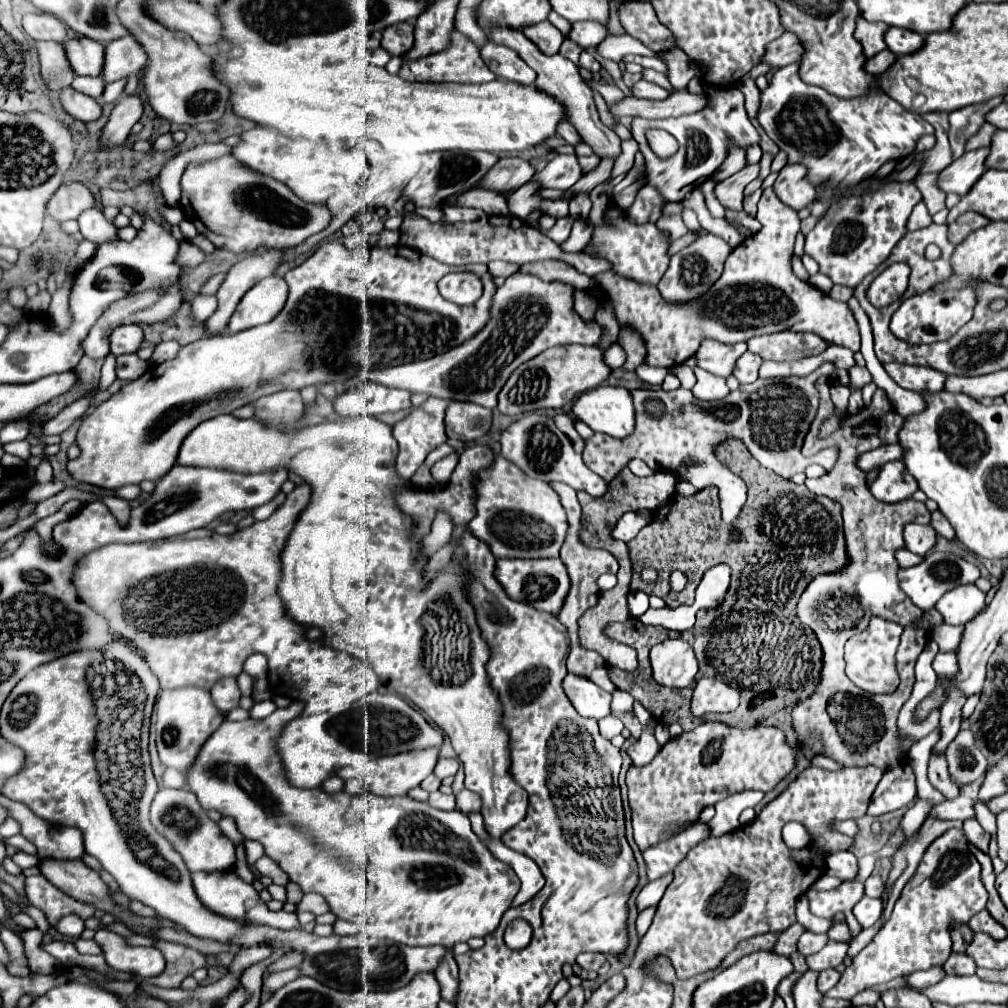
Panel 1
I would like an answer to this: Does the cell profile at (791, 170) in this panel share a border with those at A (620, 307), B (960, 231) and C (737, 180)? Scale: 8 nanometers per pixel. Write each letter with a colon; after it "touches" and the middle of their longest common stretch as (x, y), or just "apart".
A: touches (783, 201)
B: apart
C: apart

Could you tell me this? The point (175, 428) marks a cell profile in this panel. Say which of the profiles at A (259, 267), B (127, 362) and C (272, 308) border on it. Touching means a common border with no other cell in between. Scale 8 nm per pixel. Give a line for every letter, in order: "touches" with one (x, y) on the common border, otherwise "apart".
A: touches (215, 335)
B: touches (140, 376)
C: touches (271, 319)

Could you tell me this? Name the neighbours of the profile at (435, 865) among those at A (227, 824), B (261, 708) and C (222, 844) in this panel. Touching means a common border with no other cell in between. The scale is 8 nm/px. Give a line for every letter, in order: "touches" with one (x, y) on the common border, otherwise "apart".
A: touches (235, 824)
B: touches (262, 718)
C: touches (197, 798)

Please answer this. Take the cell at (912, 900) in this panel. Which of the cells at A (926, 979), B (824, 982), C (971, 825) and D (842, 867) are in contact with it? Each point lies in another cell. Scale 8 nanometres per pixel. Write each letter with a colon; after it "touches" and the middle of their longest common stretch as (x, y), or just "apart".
A: touches (923, 969)
B: touches (834, 985)
C: touches (965, 835)
D: apart

